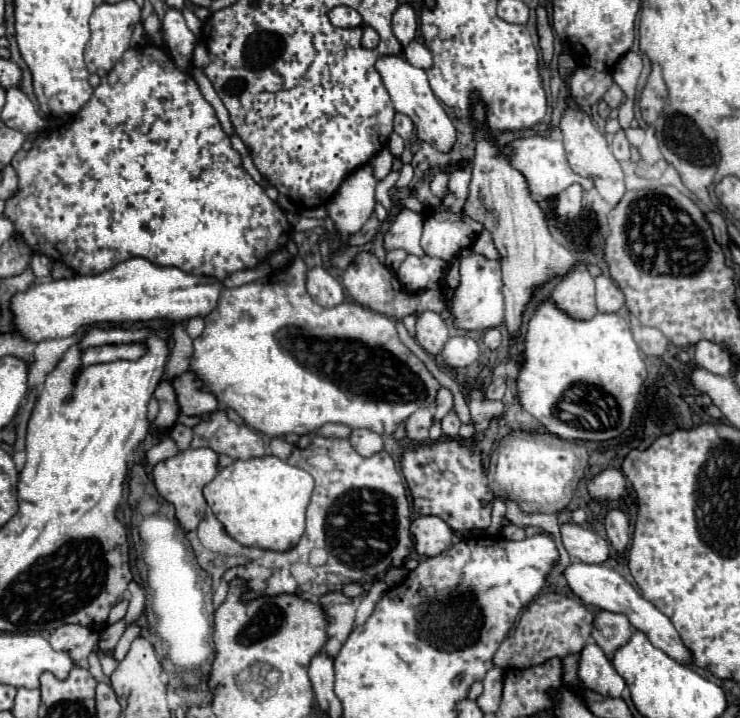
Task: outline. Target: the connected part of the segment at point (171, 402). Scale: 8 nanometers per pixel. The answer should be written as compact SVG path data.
M161 382L155 390L155 398L159 400L159 414L153 422L153 428L151 432L155 434L155 428L163 428L163 430L169 430L177 416L179 416L179 408L177 408L177 398L175 398L175 392L173 392L173 386L169 382Z

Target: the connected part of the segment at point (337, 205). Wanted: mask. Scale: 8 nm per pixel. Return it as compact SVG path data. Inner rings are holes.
M369 164L351 172L327 204L327 214L341 236L357 234L375 208L375 176Z

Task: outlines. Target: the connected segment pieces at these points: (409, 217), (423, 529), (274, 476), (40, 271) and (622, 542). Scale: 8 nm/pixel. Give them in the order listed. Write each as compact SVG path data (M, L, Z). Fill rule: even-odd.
M402 209L399 216L385 236L383 236L383 246L387 252L394 249L404 249L408 254L424 256L425 253L420 246L420 239L423 232L424 216L421 213L409 209Z
M417 516L411 522L415 550L421 556L437 556L451 546L453 530L437 516Z
M261 456L235 460L223 468L205 488L205 500L213 514L221 520L229 536L239 544L265 550L285 552L297 544L305 530L305 510L313 492L309 472L279 460L277 456Z
M33 254L33 260L31 260L31 270L35 274L35 278L43 278L43 276L49 276L51 272L51 260L47 256L41 256L41 254Z
M619 508L609 510L605 516L605 528L607 528L607 538L611 548L619 554L619 558L623 558L629 544L629 522L625 514Z

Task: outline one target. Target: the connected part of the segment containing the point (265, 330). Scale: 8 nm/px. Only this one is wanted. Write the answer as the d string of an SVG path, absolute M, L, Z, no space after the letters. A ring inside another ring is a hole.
M295 258L289 268L281 270L277 274L271 274L267 278L261 278L257 282L243 284L243 286L237 286L237 288L225 288L221 292L217 308L211 314L205 316L205 330L203 330L201 338L193 340L191 370L203 382L203 392L215 394L217 400L221 404L225 404L227 408L233 408L245 420L245 424L249 428L253 428L253 430L257 430L257 432L261 432L269 438L277 438L279 434L289 434L289 432L309 434L309 432L315 432L317 428L321 428L327 422L345 424L349 428L367 428L367 430L377 432L381 436L391 436L397 430L397 426L401 422L405 422L417 408L433 406L441 384L431 376L431 372L425 368L425 364L411 350L407 350L407 346L403 346L403 350L401 350L401 340L397 336L395 322L387 316L383 316L383 314L377 314L377 312L343 312L343 304L333 306L333 308L319 306L317 302L313 302L313 298L305 290L305 276L307 276L305 262L301 258Z

